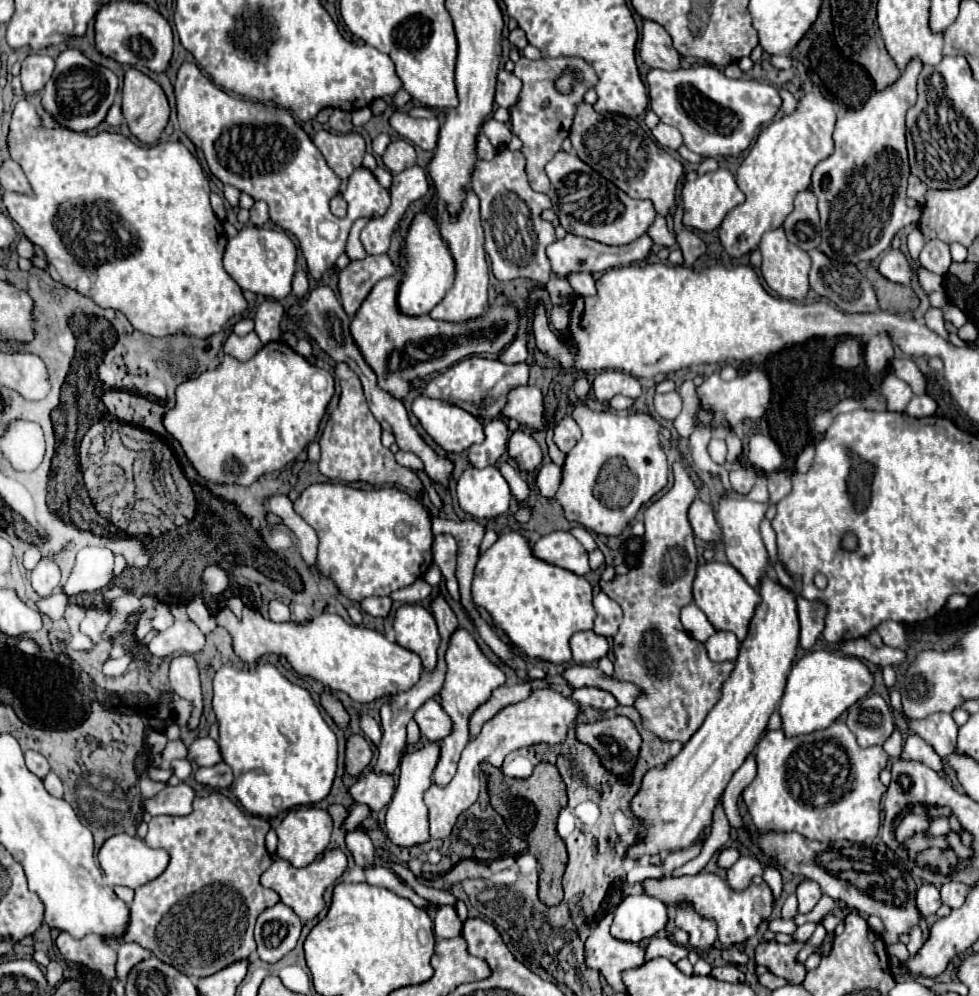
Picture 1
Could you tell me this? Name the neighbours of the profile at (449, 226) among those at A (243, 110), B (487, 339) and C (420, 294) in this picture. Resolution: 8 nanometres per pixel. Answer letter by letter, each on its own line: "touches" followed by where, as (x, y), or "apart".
A: apart
B: touches (458, 321)
C: touches (452, 259)

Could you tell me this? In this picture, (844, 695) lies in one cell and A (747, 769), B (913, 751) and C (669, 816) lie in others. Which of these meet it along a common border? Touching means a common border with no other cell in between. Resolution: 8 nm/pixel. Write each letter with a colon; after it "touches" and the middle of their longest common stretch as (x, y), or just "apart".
A: apart
B: apart
C: touches (785, 686)

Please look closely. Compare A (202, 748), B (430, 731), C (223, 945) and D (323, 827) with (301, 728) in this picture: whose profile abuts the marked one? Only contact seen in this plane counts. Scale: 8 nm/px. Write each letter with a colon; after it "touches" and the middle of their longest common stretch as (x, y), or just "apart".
A: touches (220, 751)
B: apart
C: touches (245, 809)
D: touches (295, 807)

